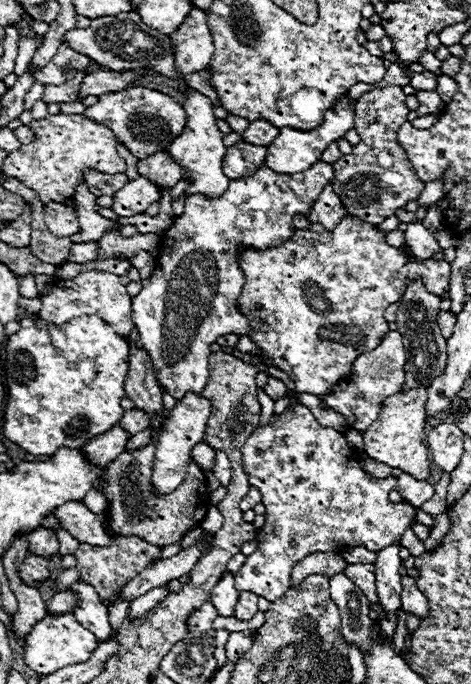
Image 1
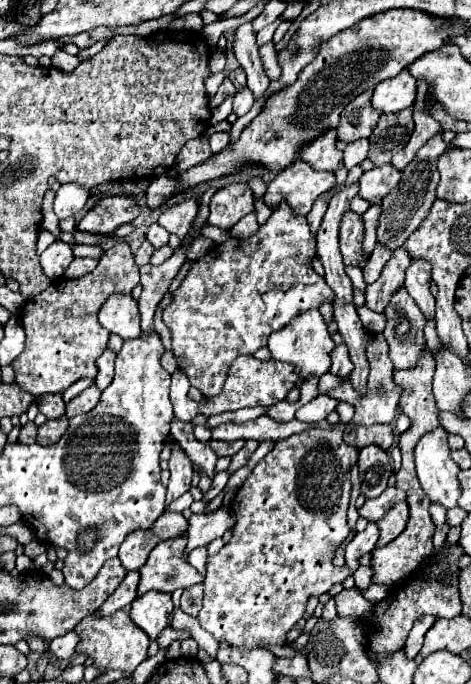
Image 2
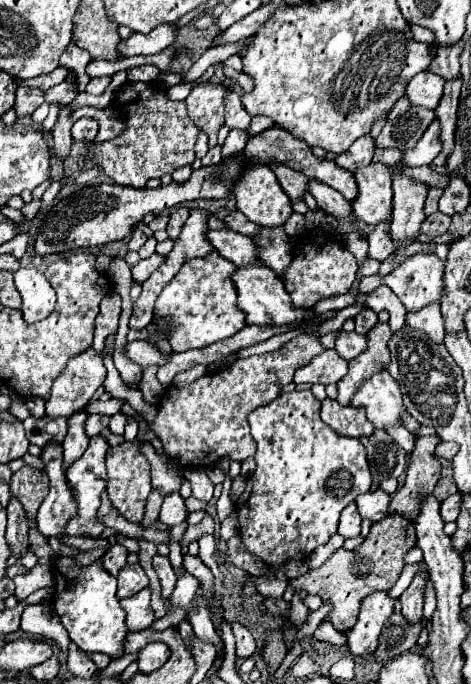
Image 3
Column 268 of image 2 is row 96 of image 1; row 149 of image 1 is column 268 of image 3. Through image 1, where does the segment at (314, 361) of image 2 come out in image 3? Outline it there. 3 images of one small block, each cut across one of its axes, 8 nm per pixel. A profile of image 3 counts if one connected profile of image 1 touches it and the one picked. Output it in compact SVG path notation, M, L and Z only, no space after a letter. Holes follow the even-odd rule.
M248 266L238 268L234 274L234 284L238 288L238 306L242 312L246 312L248 324L258 326L290 326L296 322L302 322L306 316L306 308L294 308L290 292L286 290L284 282L268 268L268 266Z

